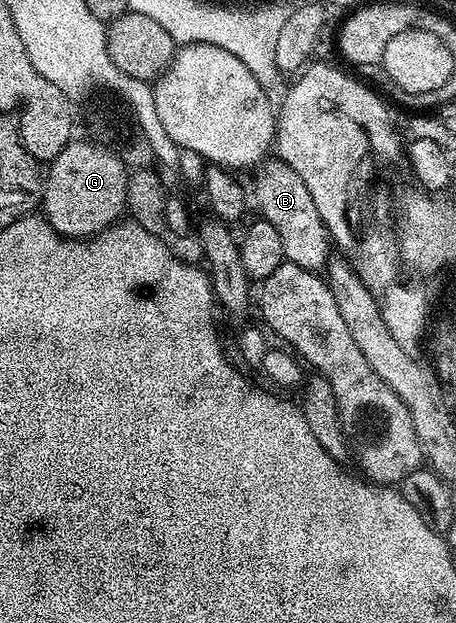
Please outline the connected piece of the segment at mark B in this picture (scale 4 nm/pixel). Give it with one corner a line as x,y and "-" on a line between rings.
276,157
266,158
256,168
257,180
251,187
251,195
257,198
260,218
265,219
279,233
283,245
286,263
294,263
308,271
320,272
331,258
329,231
319,217
319,209
315,209
315,201
311,201
311,193
307,185
303,185
299,175
284,161

